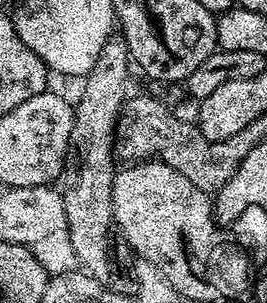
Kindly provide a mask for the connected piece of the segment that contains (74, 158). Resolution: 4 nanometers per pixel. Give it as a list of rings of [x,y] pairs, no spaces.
[[[121,37],[108,39],[105,49],[97,59],[97,65],[84,78],[83,95],[77,99],[73,132],[67,166],[64,168],[65,189],[63,204],[66,205],[67,236],[79,259],[80,266],[99,282],[110,280],[111,227],[113,231],[113,181],[117,174],[114,150],[115,127],[129,92],[130,51]]]

